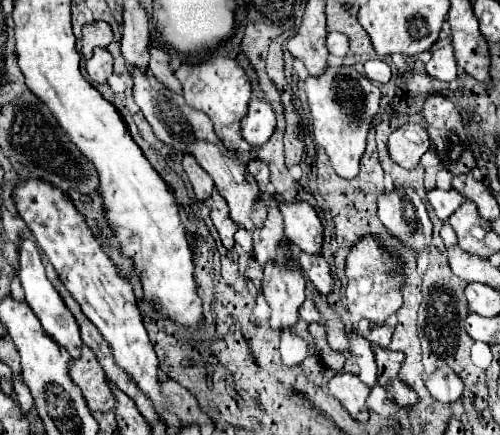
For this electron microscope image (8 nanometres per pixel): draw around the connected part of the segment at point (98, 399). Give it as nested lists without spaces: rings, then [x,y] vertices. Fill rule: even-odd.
[[[83,346],[81,356],[77,360],[71,360],[69,376],[81,388],[89,410],[99,410],[99,412],[113,410],[115,398],[113,398],[113,394],[105,382],[105,372],[99,366],[91,348]]]

